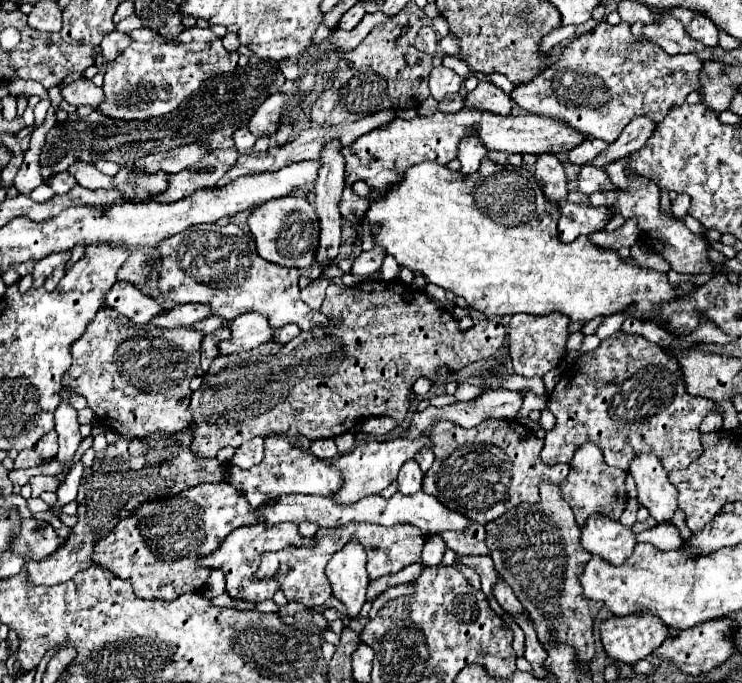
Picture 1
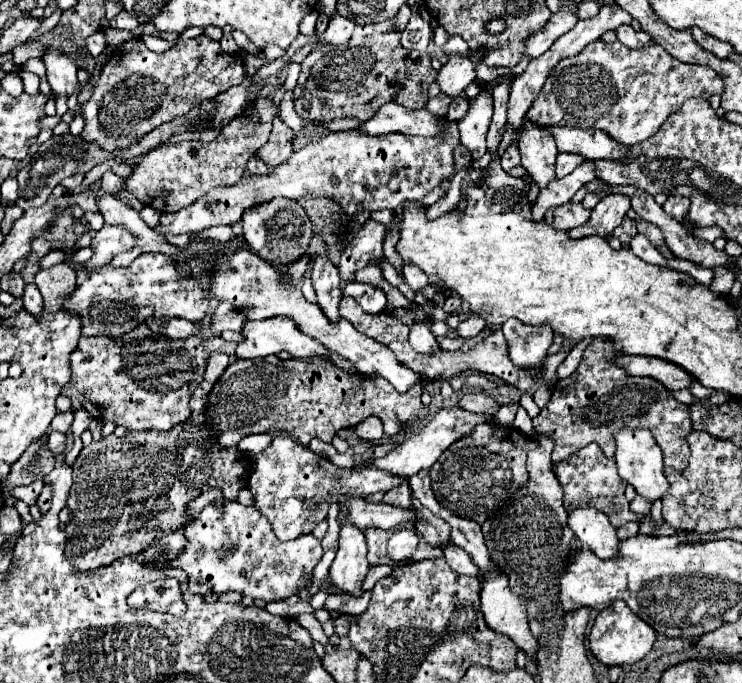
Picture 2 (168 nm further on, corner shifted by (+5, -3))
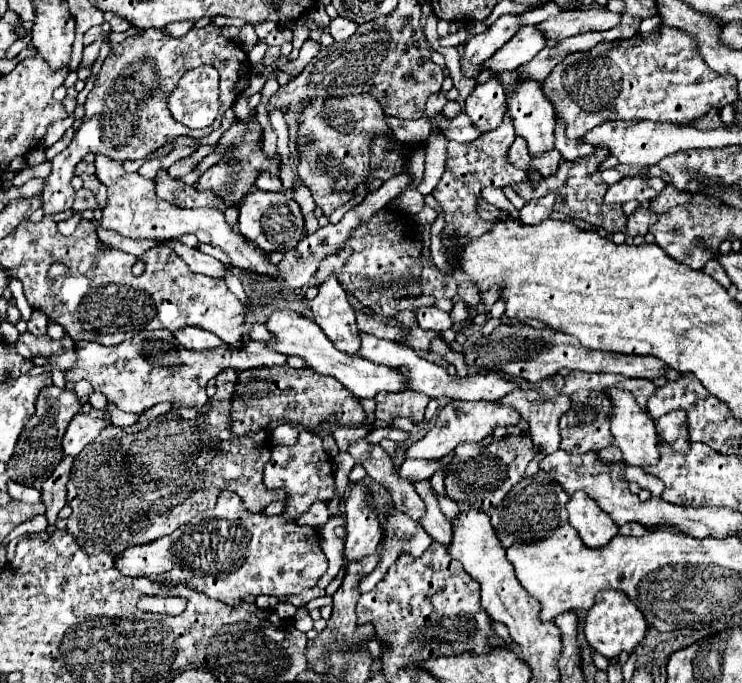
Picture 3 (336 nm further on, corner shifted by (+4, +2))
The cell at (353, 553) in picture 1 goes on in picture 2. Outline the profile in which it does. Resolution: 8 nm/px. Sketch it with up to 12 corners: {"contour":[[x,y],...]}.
{"contour":[[344,524],[330,566],[338,590],[364,594],[370,568],[364,534]]}

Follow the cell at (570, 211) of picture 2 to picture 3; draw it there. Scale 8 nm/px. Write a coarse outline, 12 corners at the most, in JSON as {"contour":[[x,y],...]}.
{"contour":[[609,153],[561,159],[555,175],[513,183],[525,201],[557,193],[555,211],[625,233],[623,207],[605,205],[599,165]]}

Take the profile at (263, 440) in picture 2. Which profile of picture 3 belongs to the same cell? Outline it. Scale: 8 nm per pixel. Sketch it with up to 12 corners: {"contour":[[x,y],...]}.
{"contour":[[281,423],[269,431],[273,443],[297,443],[299,427]]}

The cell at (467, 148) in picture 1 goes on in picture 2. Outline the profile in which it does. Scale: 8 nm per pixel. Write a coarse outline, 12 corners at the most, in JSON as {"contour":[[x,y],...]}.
{"contour":[[482,90],[458,122],[472,160],[486,154],[492,96]]}

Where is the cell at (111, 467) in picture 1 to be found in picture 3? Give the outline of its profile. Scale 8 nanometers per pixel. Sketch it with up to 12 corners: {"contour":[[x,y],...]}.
{"contour":[[205,407],[111,425],[75,457],[67,531],[89,555],[169,535],[237,493],[261,513],[269,431]]}

